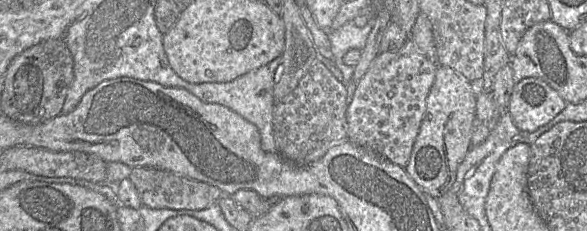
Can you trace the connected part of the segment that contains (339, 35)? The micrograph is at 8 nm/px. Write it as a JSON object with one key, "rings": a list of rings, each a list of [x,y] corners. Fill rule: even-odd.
{"rings":[[[371,18],[363,28],[357,27],[353,21],[347,22],[338,29],[329,29],[327,34],[334,55],[334,63],[343,76],[343,83],[346,88],[353,77],[354,68],[343,62],[344,55],[352,50],[363,50],[370,31],[375,24],[375,18]]]}

